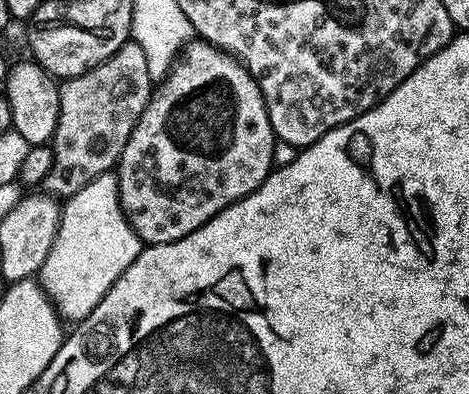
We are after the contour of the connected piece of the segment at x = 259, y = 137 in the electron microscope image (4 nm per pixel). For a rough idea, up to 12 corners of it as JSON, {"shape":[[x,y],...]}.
{"shape":[[192,42],[118,165],[145,245],[273,175],[254,77]]}

